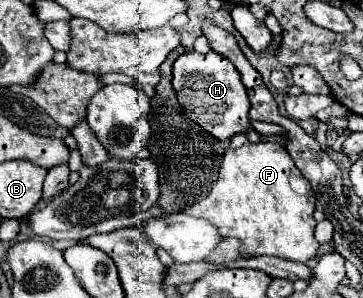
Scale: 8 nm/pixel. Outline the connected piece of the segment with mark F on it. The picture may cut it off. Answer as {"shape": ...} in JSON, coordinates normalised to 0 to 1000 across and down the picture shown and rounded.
{"shape":[[[678,477],[661,497],[628,497],[612,537],[606,591],[601,611],[584,624],[567,664],[518,685],[501,711],[562,732],[579,752],[601,765],[601,785],[612,799],[656,799],[667,812],[661,826],[661,859],[667,866],[694,866],[694,859],[760,859],[782,872],[810,872],[810,879],[848,879],[871,866],[882,819],[871,812],[865,772],[871,738],[865,738],[865,644],[854,611],[832,591],[832,577],[815,564],[804,544],[799,517],[788,497],[755,477]]]}

